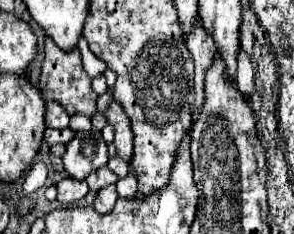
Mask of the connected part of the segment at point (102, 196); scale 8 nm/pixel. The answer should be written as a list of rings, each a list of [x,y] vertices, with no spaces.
[[[108,185],[108,187],[104,187],[102,191],[98,191],[96,201],[94,201],[94,209],[96,209],[98,213],[102,213],[102,215],[104,215],[104,213],[110,213],[110,211],[114,209],[116,201],[118,201],[116,185]]]

